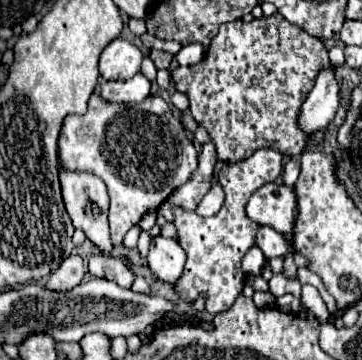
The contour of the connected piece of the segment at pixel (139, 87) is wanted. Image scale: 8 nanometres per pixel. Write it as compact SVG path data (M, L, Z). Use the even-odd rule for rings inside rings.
M138 72L130 80L116 80L116 82L102 82L100 84L100 96L108 102L124 102L124 104L136 104L142 102L146 96L150 96L150 80Z

